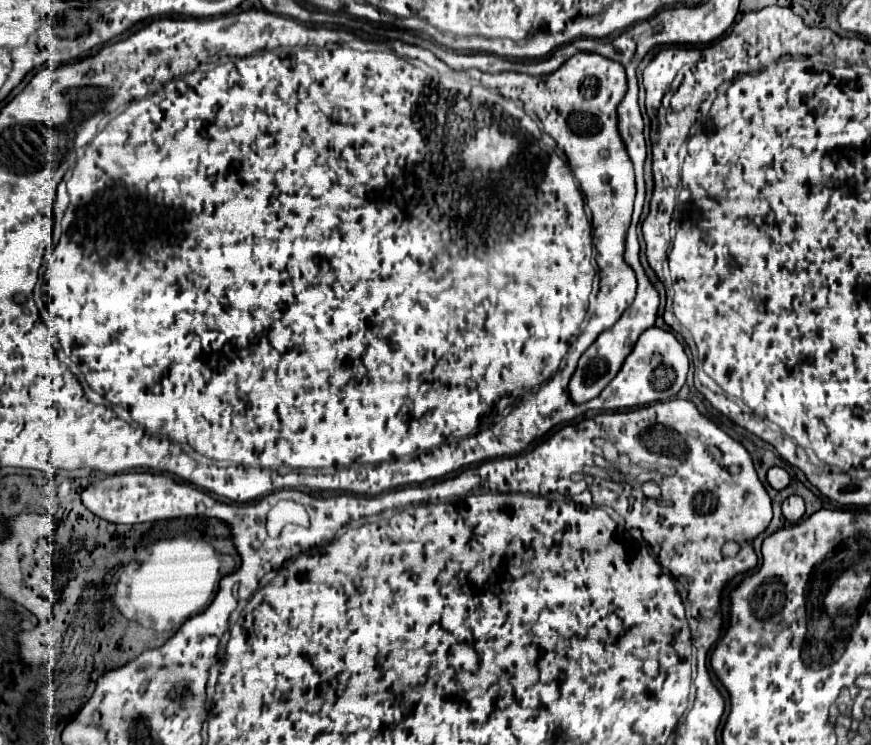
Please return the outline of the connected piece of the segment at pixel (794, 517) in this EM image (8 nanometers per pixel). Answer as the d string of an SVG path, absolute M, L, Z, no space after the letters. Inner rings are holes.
M790 496L784 504L782 504L782 514L788 522L796 524L802 516L804 516L804 500L800 496Z

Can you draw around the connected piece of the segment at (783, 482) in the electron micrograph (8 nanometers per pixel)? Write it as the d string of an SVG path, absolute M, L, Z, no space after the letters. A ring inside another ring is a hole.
M770 468L766 480L774 490L784 490L788 486L788 472L782 468Z

